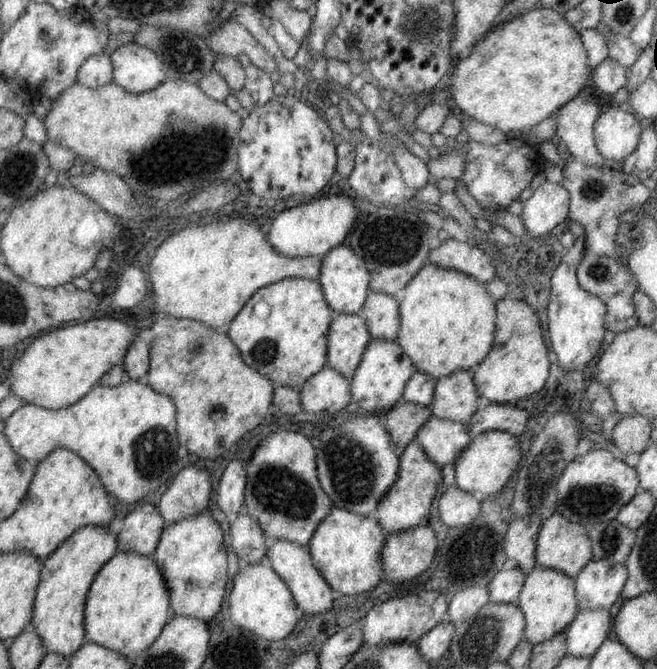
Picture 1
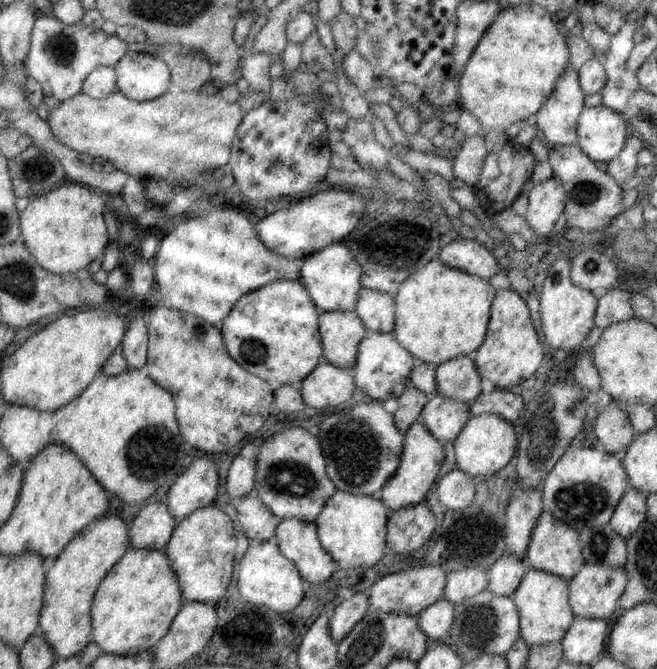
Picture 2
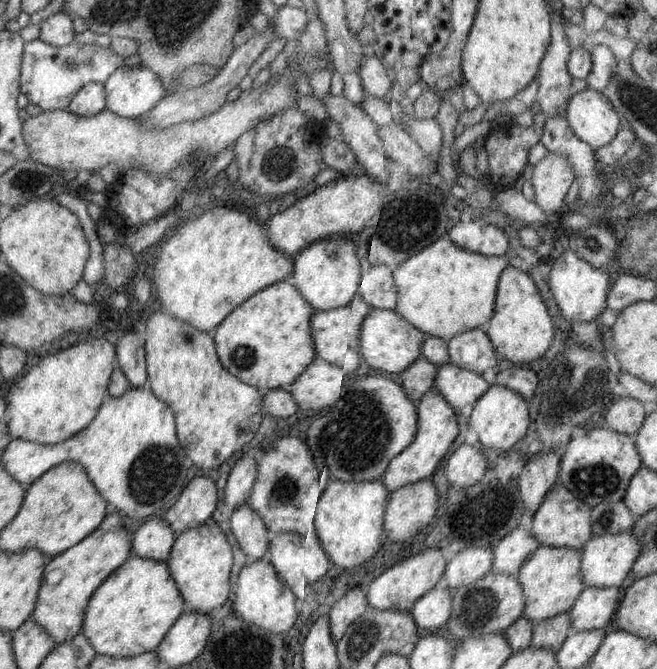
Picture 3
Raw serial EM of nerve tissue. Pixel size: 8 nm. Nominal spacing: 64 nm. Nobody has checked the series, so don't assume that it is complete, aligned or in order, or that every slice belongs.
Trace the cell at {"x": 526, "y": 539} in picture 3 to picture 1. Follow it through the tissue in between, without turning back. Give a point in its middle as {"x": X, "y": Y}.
{"x": 505, "y": 587}

